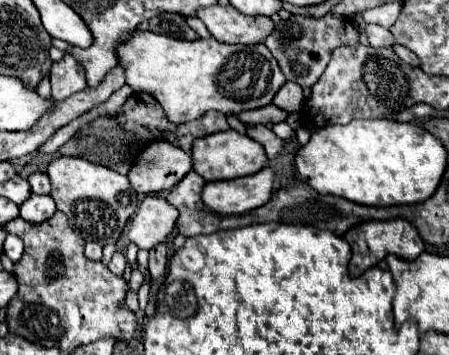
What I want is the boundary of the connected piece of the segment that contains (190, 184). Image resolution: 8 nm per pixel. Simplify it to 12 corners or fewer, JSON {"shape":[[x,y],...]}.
{"shape":[[191,170],[167,194],[179,234],[243,226],[201,202],[205,180]]}

